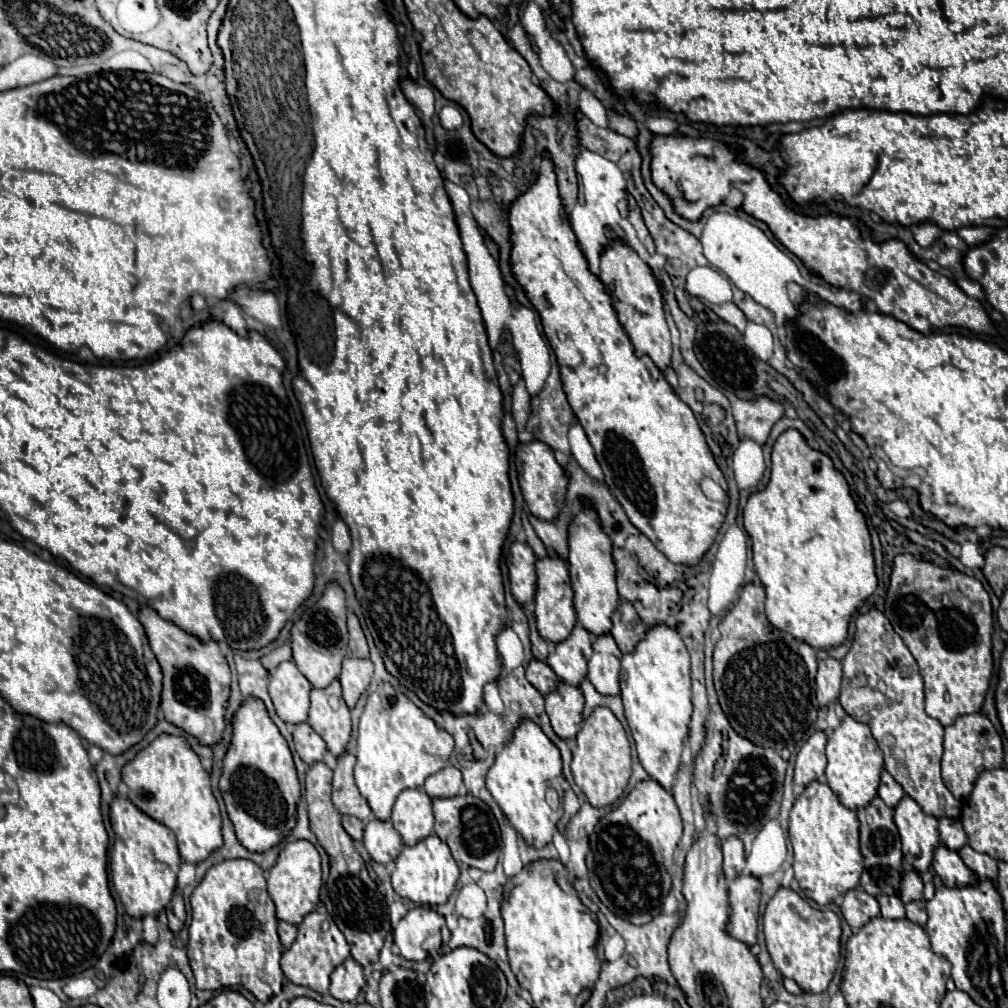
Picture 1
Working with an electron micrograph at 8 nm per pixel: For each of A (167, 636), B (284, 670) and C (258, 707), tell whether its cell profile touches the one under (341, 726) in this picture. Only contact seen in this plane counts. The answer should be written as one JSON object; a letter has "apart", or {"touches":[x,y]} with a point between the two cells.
{"A":"apart","B":{"touches":[309,704]},"C":"apart"}

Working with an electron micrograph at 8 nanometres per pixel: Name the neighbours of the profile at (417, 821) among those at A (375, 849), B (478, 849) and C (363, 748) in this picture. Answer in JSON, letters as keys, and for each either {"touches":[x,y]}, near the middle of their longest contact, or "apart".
{"A":{"touches":[397,831]},"B":{"touches":[433,815]},"C":{"touches":[398,795]}}

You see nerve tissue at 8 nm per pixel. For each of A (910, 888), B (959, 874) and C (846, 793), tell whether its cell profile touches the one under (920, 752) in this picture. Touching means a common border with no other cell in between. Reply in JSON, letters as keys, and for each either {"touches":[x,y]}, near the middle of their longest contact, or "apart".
{"A":"apart","B":"apart","C":{"touches":[872,736]}}

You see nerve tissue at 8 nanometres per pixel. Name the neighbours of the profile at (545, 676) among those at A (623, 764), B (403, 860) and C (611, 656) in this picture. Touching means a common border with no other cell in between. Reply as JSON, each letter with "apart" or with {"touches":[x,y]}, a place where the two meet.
{"A":"apart","B":"apart","C":"apart"}

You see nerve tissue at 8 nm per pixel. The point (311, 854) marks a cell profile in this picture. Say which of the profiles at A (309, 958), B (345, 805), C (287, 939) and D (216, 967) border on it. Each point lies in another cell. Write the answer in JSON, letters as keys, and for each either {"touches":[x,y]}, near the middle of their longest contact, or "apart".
{"A":{"touches":[308,913]},"B":"apart","C":{"touches":[288,922]},"D":{"touches":[270,896]}}

